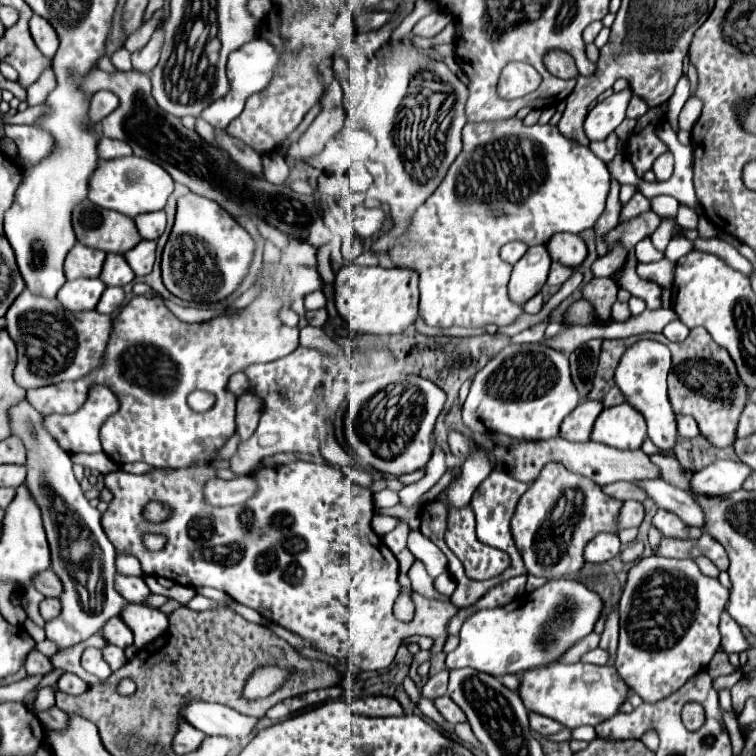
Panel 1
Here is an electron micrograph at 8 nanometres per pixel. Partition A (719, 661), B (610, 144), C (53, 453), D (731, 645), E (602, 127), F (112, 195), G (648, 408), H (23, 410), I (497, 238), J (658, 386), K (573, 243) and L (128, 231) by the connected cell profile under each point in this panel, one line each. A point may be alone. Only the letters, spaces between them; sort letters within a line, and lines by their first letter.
A
B
C H
D
E
F
G J
I
K
L

